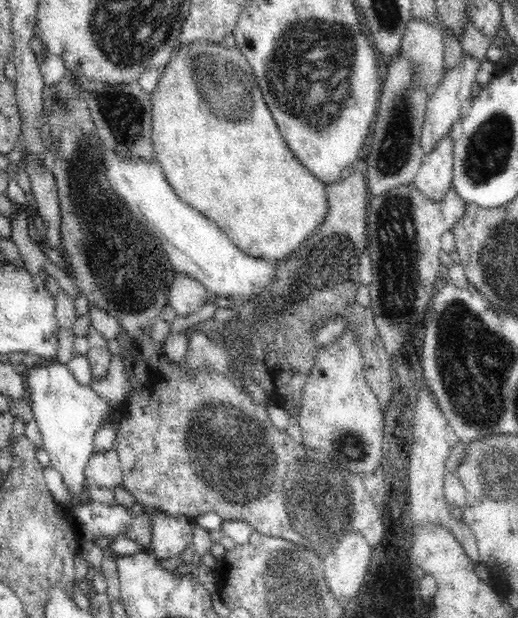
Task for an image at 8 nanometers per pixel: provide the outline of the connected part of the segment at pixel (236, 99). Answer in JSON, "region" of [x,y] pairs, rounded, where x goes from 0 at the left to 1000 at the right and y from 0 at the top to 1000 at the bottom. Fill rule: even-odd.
{"region":[[[398,68],[351,74],[338,87],[330,87],[328,99],[317,107],[305,141],[290,150],[293,172],[297,172],[293,228],[299,252],[315,270],[322,294],[355,328],[361,328],[371,338],[378,338],[378,341],[417,361],[432,375],[432,380],[475,413],[535,424],[566,414],[585,398],[585,393],[625,361],[635,340],[633,298],[618,293],[564,248],[517,170],[510,165],[508,154],[498,144],[498,138],[494,138],[490,121],[483,121],[486,115],[488,112],[483,108],[479,97],[471,94],[471,89],[463,87],[463,81],[456,74],[442,78],[427,74],[425,70],[398,71]]]}

